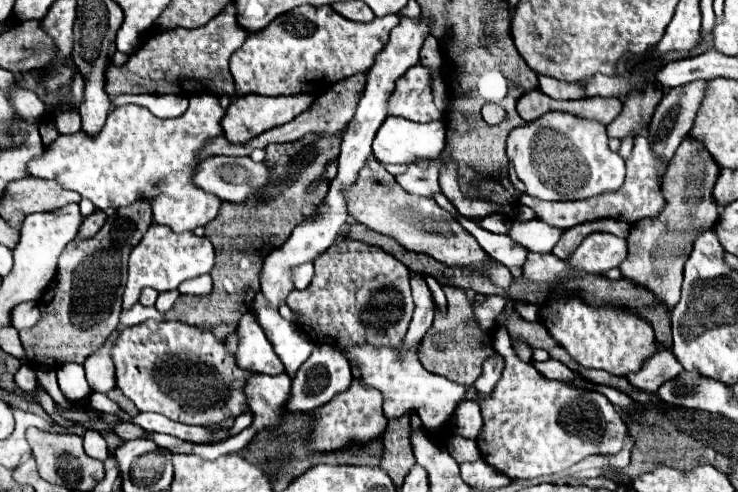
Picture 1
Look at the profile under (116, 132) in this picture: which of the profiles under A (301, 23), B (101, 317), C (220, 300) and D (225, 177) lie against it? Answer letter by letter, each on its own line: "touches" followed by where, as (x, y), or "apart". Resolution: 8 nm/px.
A: touches (219, 104)
B: touches (137, 200)
C: touches (216, 215)
D: touches (200, 187)

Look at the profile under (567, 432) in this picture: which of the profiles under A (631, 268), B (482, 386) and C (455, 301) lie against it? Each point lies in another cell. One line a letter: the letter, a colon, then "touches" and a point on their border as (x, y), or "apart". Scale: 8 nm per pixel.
A: apart
B: touches (501, 372)
C: touches (492, 341)

